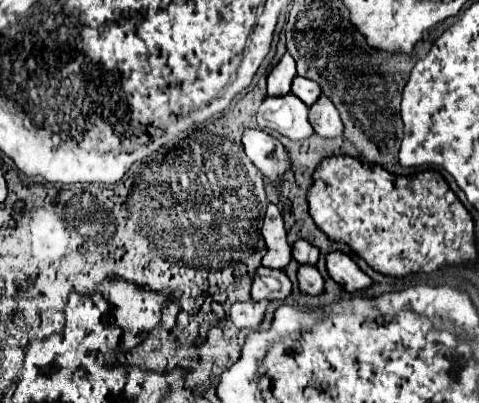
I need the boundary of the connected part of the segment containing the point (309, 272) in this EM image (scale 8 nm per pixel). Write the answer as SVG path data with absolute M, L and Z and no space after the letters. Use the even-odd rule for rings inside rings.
M307 263L299 265L297 281L299 281L299 289L307 295L319 295L323 291L323 285L325 285L325 281L323 281L321 273L317 271L317 267L307 265Z

